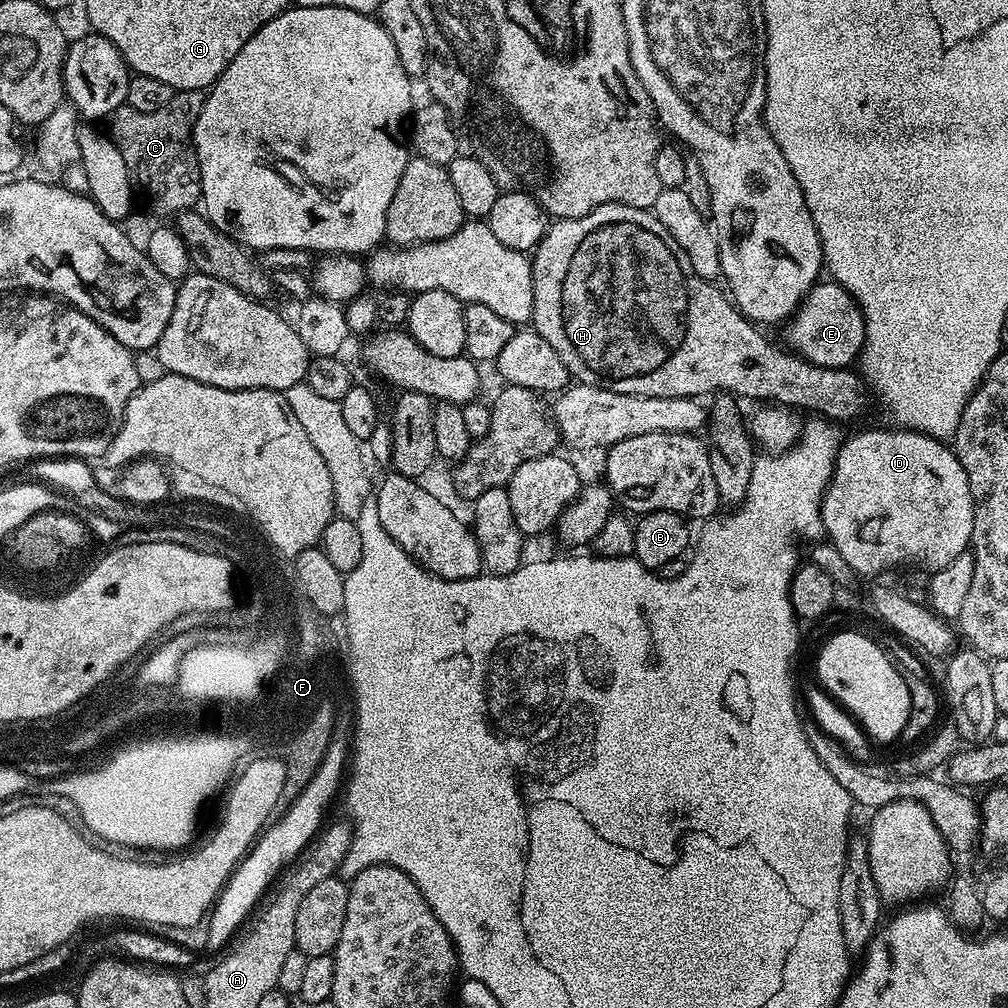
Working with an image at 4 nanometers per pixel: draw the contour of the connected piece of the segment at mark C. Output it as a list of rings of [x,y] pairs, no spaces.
[[[200,90],[177,91],[162,110],[142,114],[142,110],[121,106],[110,117],[110,135],[118,150],[122,150],[135,191],[148,196],[156,212],[179,214],[195,209],[201,203],[202,182],[192,131],[198,122],[198,114],[202,114],[204,98],[205,93]]]

